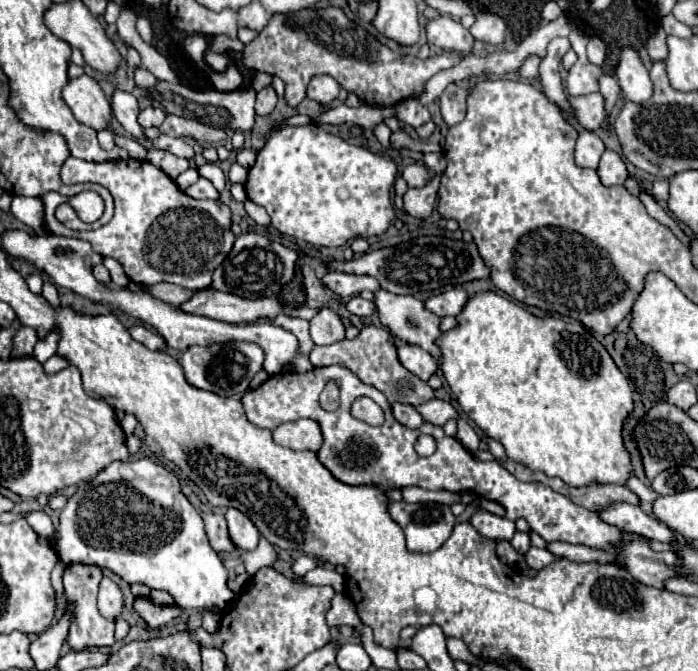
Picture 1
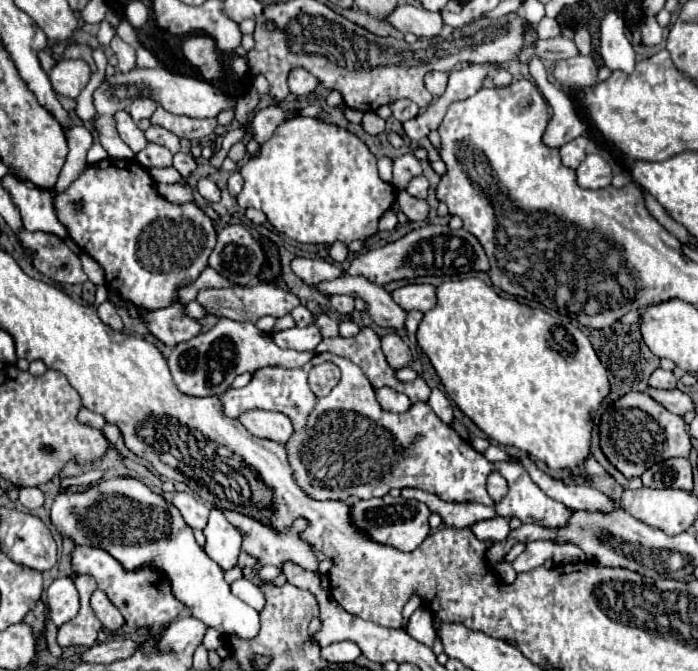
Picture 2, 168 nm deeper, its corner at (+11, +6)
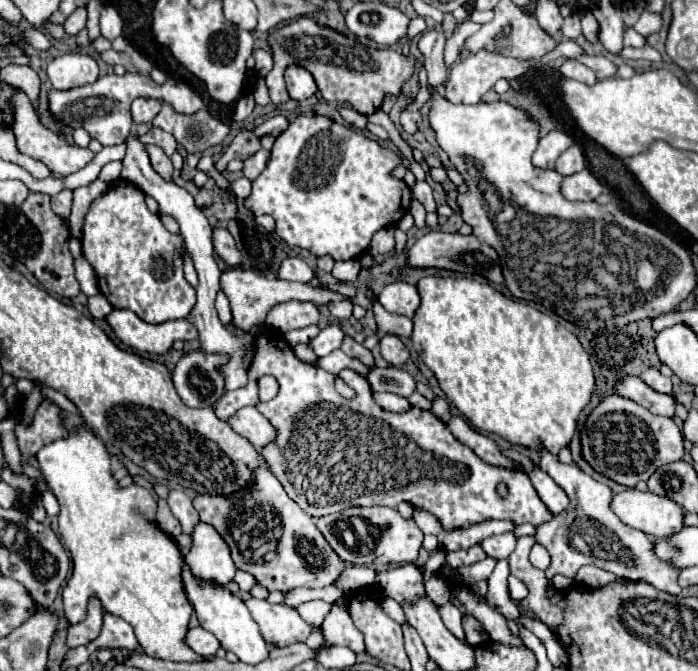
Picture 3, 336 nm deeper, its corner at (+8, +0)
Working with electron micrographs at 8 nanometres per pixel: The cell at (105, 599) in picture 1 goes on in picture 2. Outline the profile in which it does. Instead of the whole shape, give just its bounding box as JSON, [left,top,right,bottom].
[91,589,125,633]

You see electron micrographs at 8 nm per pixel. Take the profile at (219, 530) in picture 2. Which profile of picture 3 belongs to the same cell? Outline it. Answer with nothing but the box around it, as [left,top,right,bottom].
[186,523,236,581]

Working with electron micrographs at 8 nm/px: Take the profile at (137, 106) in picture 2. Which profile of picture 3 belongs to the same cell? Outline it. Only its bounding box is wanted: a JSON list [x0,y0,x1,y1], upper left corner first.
[132,99,162,123]

